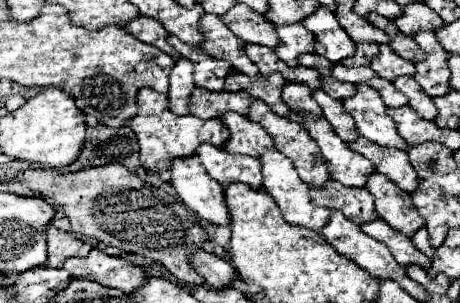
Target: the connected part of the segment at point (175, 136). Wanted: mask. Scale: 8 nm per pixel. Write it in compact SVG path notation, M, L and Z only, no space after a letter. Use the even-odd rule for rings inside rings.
M143 87L137 93L137 115L127 121L127 125L133 129L137 141L139 141L139 159L141 165L149 171L161 171L169 169L171 157L187 157L195 153L195 145L211 143L223 147L223 141L227 141L227 129L223 129L223 123L219 119L207 119L199 121L193 115L173 115L167 109L167 97L163 93L157 93L151 87Z

